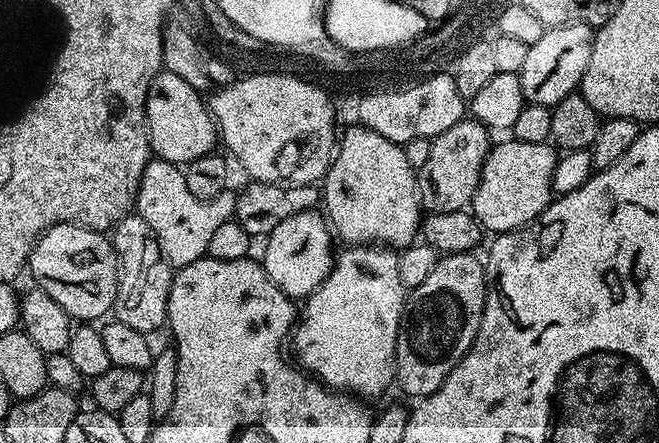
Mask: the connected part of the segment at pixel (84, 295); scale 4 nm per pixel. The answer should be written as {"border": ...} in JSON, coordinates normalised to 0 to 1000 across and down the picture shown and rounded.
{"border":[[[80,506],[50,555],[39,605],[55,630],[53,648],[76,664],[111,725],[152,727],[171,702],[182,607],[170,544],[159,526],[117,506]]]}

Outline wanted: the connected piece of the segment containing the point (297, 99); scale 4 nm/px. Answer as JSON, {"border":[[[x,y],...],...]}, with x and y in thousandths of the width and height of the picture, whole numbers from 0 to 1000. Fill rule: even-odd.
{"border":[[[388,158],[384,169],[387,178],[375,181],[370,190],[329,196],[322,226],[319,217],[322,266],[328,273],[332,314],[346,332],[344,350],[370,377],[375,404],[382,411],[448,420],[478,418],[490,409],[498,377],[504,370],[499,336],[513,307],[513,287],[510,289],[513,260],[499,251],[498,228],[486,214],[486,208],[469,199],[466,190],[437,178],[431,163],[416,167],[408,158]]]}

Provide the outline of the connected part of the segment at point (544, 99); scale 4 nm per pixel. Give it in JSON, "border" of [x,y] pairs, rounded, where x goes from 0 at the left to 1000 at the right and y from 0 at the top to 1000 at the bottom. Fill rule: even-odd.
{"border":[[[854,54],[850,63],[832,63],[816,95],[803,99],[798,140],[792,140],[792,158],[786,165],[797,228],[838,244],[853,230],[853,221],[869,214],[889,167],[900,88],[900,65],[891,54]]]}

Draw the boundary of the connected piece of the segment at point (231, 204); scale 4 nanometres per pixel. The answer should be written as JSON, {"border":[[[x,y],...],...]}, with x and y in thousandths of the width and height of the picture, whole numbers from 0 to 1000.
{"border":[[[234,357],[228,361],[212,404],[206,436],[206,479],[237,535],[241,537],[247,578],[264,605],[279,603],[308,580],[319,540],[338,501],[354,494],[358,479],[360,431],[347,424],[322,451],[303,451],[284,427],[278,386],[261,368]]]}

